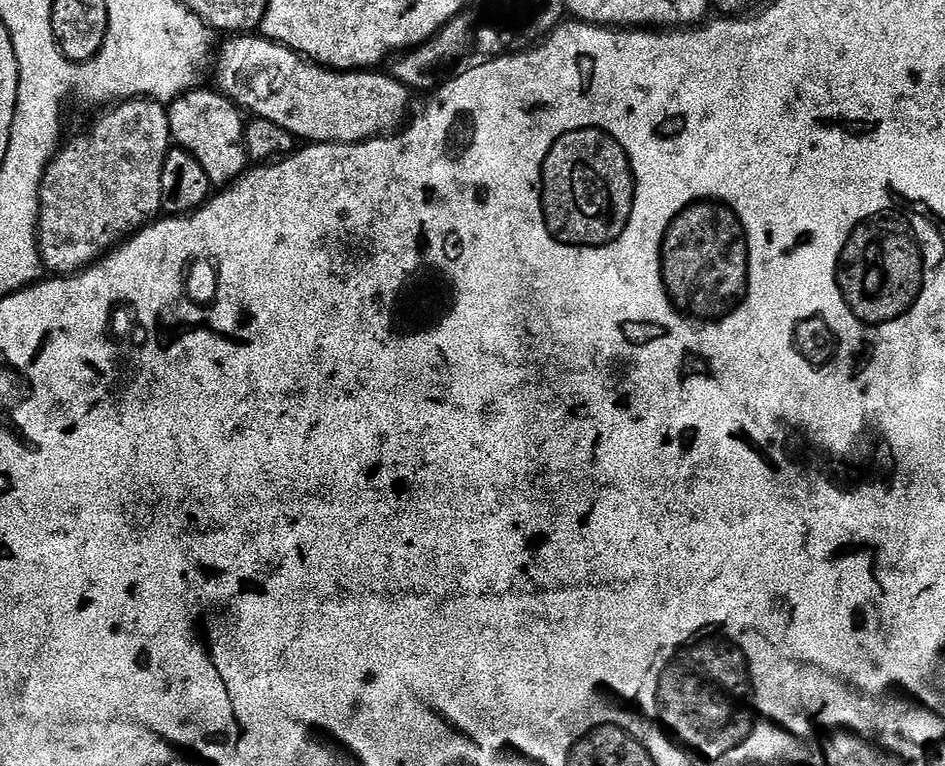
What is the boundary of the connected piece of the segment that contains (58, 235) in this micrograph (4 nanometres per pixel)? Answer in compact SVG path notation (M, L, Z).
M141 98L139 100L119 101L104 112L85 132L80 132L77 136L72 136L63 141L62 147L56 153L56 157L48 163L46 174L42 178L40 187L40 221L36 227L36 244L40 248L40 263L45 269L49 268L52 274L71 274L80 272L83 268L89 268L105 254L112 251L117 244L128 239L133 232L140 231L145 224L155 221L161 215L162 209L162 166L168 157L168 149L173 147L174 141L170 130L170 118L168 109L159 100L151 98Z

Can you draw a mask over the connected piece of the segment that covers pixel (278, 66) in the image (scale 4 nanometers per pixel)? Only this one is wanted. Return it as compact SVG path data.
M236 34L225 40L228 41L221 48L219 45L214 60L219 91L245 113L252 112L248 114L278 122L282 130L290 130L290 134L301 141L314 144L357 144L363 140L375 140L377 136L395 133L409 115L410 88L391 74L383 76L380 70L337 72L335 68L326 68L323 64L301 56L292 48L267 40L259 34Z

